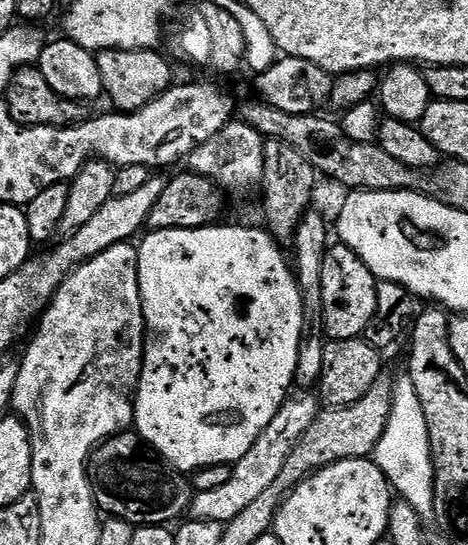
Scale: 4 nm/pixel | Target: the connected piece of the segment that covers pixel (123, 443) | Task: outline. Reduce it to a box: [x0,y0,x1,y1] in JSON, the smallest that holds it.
[89,433,191,528]

